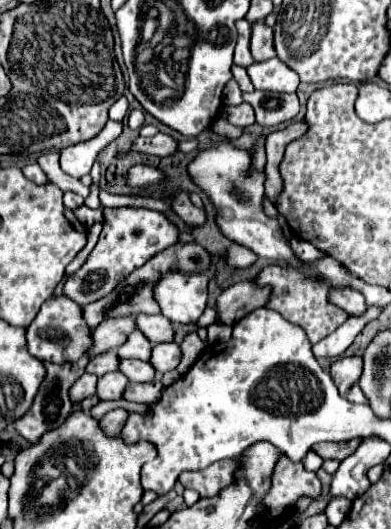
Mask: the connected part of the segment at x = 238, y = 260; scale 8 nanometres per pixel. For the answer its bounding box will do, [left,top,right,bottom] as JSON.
[225,244,257,268]

